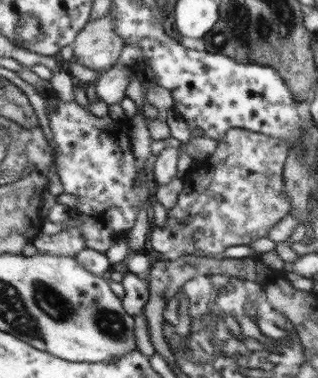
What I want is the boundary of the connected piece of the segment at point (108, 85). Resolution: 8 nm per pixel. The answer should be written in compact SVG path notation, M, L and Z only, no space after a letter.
M116 63L94 82L97 98L109 105L120 103L126 96L128 79L132 76L132 69L128 65Z

